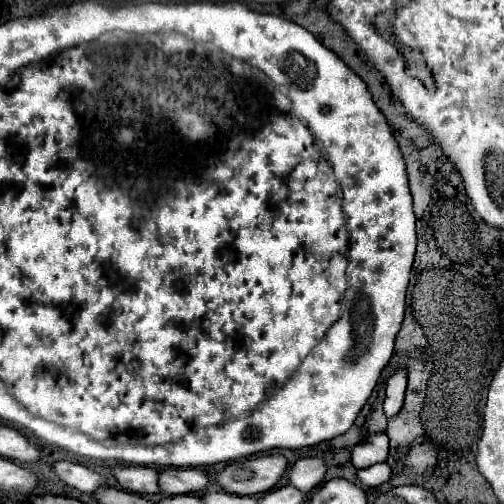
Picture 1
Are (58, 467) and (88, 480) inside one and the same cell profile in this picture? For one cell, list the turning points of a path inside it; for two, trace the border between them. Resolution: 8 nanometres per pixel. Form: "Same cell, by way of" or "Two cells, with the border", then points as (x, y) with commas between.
Same cell, by way of (74, 478)

